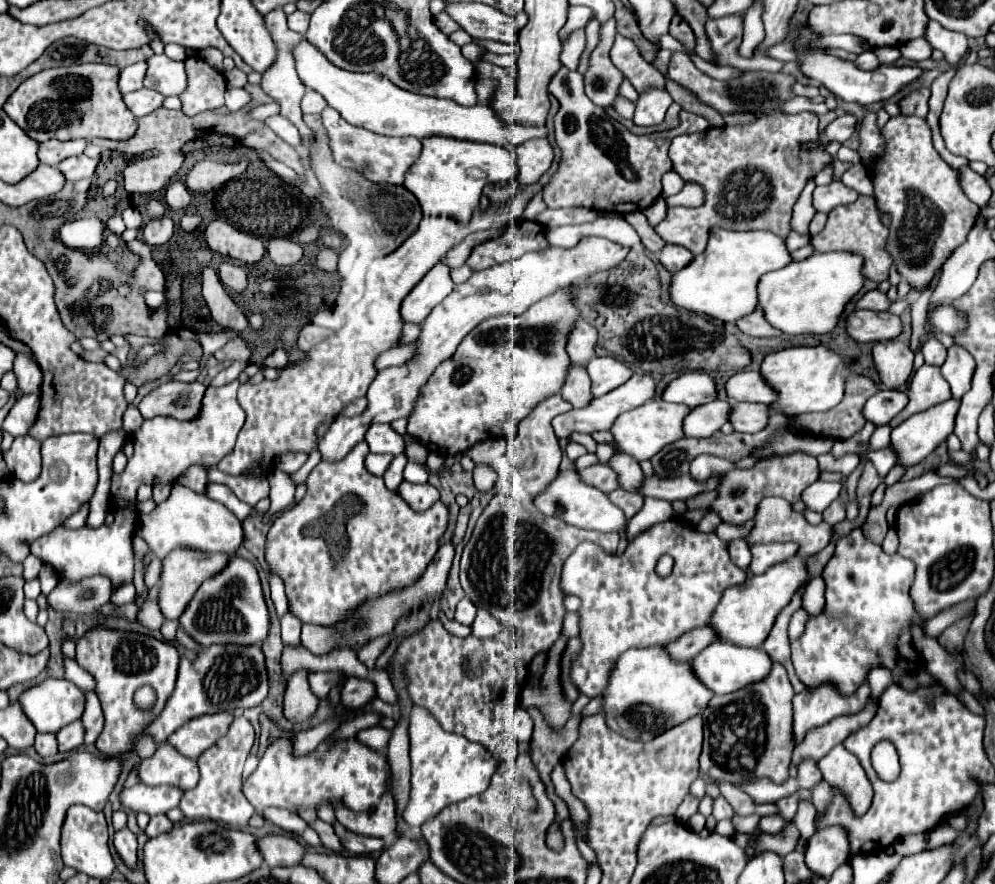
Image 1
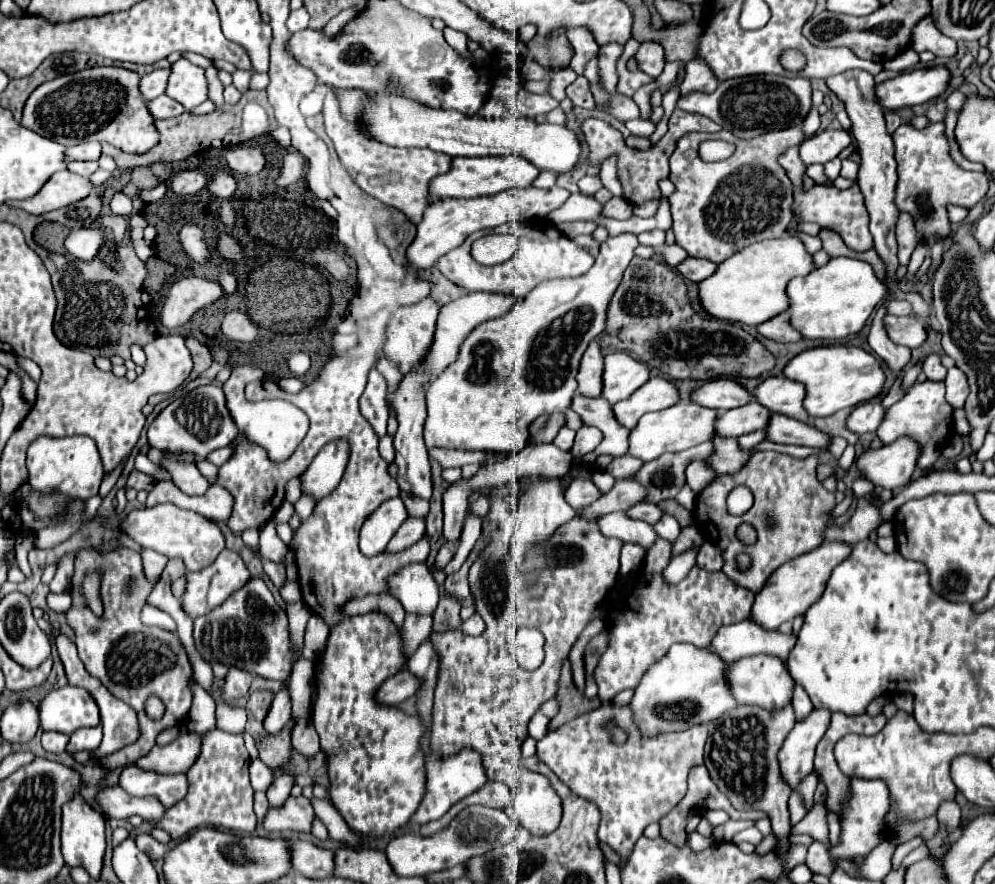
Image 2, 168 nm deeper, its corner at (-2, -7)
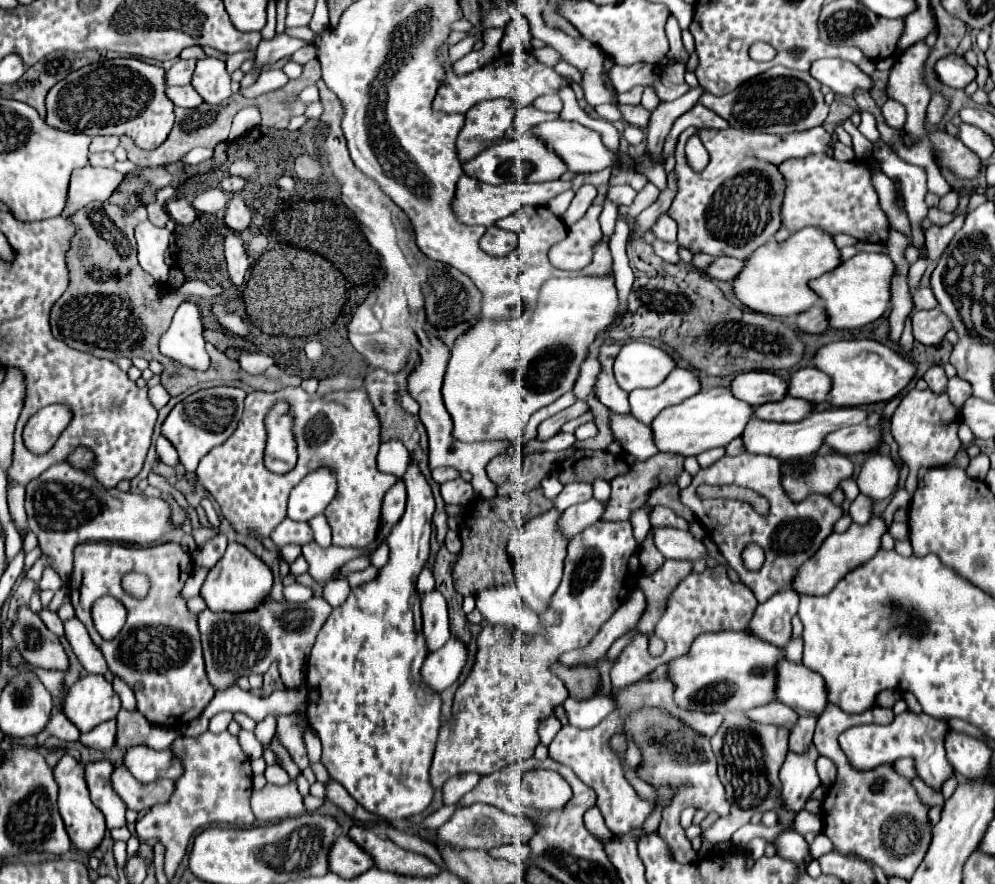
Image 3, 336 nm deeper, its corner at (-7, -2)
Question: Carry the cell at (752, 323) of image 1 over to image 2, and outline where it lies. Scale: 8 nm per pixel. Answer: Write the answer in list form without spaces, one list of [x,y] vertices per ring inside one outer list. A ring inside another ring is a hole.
[[[779,313],[773,319],[757,325],[757,331],[765,339],[771,339],[771,341],[777,341],[777,343],[793,343],[793,341],[801,339],[801,335],[791,325],[787,325],[785,313]]]

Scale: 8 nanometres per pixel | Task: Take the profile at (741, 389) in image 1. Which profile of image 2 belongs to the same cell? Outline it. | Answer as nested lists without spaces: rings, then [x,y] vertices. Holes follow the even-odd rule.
[[[767,377],[753,391],[753,399],[767,407],[769,411],[787,415],[801,423],[809,423],[811,419],[801,405],[803,395],[805,395],[803,385],[785,377]]]

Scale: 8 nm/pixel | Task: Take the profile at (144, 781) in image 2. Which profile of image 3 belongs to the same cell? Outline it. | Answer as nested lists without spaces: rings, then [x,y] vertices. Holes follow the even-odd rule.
[[[116,766],[110,776],[112,790],[122,798],[122,802],[128,806],[128,810],[134,812],[146,812],[156,802],[168,800],[168,794],[172,794],[172,780],[156,780],[152,784],[142,784],[124,766]]]

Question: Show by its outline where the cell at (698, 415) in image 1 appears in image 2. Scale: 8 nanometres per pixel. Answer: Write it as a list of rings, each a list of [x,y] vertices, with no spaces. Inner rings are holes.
[[[749,401],[741,407],[723,411],[715,419],[715,435],[717,437],[739,437],[743,433],[759,431],[765,427],[771,411],[767,411],[763,405]]]

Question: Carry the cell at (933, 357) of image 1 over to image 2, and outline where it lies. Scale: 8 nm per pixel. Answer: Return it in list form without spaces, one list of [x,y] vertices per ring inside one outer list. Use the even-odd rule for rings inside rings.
[[[931,353],[931,355],[923,361],[923,371],[925,371],[927,379],[931,379],[931,381],[941,381],[941,379],[945,379],[945,373],[947,373],[947,369],[943,367],[941,357],[939,357],[937,353]]]

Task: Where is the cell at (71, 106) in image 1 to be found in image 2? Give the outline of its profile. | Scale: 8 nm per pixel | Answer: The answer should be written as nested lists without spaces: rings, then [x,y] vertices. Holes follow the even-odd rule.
[[[93,67],[71,75],[61,75],[39,85],[25,101],[21,125],[65,147],[83,141],[105,141],[125,153],[145,153],[159,141],[159,135],[153,127],[153,117],[139,95],[139,75],[121,67]]]

